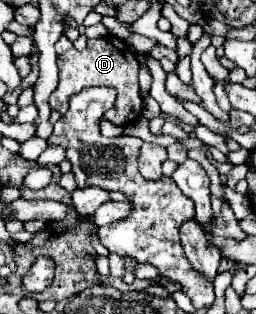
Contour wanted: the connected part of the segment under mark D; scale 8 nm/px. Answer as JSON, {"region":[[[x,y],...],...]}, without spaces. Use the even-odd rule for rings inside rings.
{"region":[[[108,35],[100,39],[89,39],[84,51],[76,51],[70,49],[66,53],[62,53],[58,57],[58,69],[60,69],[60,81],[58,87],[54,89],[54,93],[50,95],[50,109],[58,111],[60,115],[66,113],[68,109],[68,97],[82,91],[84,87],[96,87],[96,85],[108,85],[116,89],[116,103],[110,111],[106,111],[106,119],[116,123],[116,113],[118,111],[130,111],[132,107],[136,111],[142,111],[142,97],[138,91],[136,97],[136,71],[140,71],[136,53],[130,45],[126,45],[126,41],[122,41],[114,35]]]}

